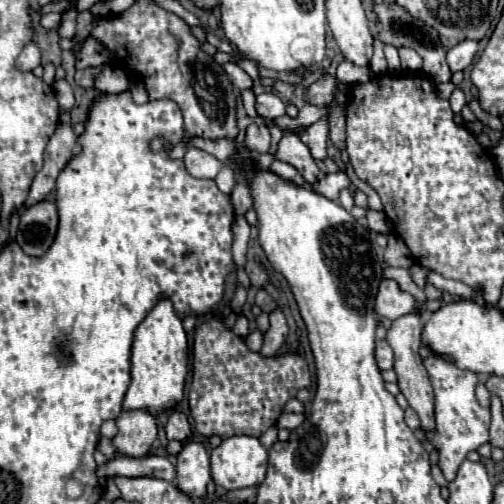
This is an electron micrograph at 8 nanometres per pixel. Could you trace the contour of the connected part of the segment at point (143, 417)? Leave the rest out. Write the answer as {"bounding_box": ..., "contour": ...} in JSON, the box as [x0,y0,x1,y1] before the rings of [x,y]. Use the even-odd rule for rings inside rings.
{"bounding_box":[112,410,158,458],"contour":[[[126,410],[116,418],[118,434],[112,438],[114,446],[132,458],[146,456],[158,436],[156,416],[148,410]]]}

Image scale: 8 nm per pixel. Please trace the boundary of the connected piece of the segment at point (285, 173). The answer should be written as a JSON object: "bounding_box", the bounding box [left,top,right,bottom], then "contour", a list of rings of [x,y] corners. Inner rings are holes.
{"bounding_box":[270,160,304,184],"contour":[[[274,160],[272,164],[270,164],[270,170],[272,172],[276,172],[276,174],[280,174],[282,178],[286,178],[286,180],[290,180],[290,182],[294,182],[294,184],[304,184],[304,178],[302,178],[302,174],[294,168],[294,166],[290,166],[288,162],[282,162],[282,160]]]}

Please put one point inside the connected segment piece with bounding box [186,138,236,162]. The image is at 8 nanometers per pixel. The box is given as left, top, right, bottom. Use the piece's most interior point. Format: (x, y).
(222, 150)

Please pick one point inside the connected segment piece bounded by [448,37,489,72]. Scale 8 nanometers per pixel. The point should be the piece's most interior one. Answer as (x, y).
(463, 54)

